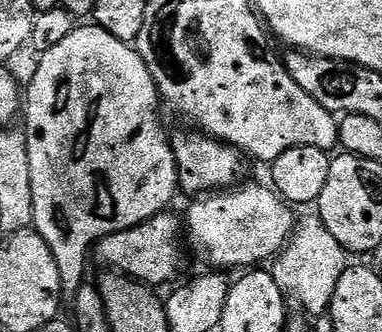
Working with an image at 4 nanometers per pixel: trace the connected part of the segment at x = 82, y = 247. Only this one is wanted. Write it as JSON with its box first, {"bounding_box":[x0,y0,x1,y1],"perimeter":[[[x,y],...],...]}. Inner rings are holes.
{"bounding_box":[23,23,179,295],"perimeter":[[[81,23],[73,28],[67,39],[62,39],[51,51],[40,54],[37,70],[29,81],[29,89],[23,93],[23,121],[25,117],[25,150],[29,160],[31,171],[31,203],[33,204],[32,228],[37,230],[38,235],[51,247],[51,255],[55,255],[55,267],[59,267],[59,279],[61,280],[61,292],[65,295],[72,295],[79,291],[79,287],[86,280],[85,277],[85,256],[90,256],[91,247],[96,246],[107,235],[127,231],[147,219],[151,219],[157,213],[164,213],[170,208],[173,196],[178,196],[179,186],[177,183],[177,164],[171,144],[170,134],[165,134],[161,126],[161,117],[157,114],[159,106],[159,94],[157,84],[143,59],[138,55],[136,48],[128,41],[115,39],[103,27],[96,23]]]}

